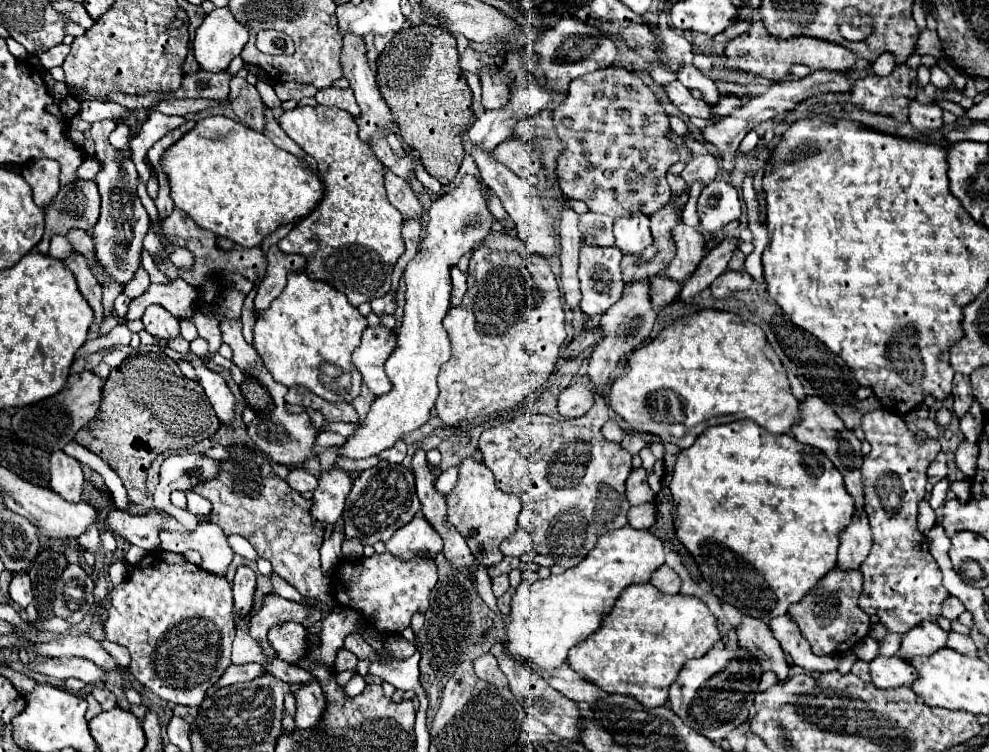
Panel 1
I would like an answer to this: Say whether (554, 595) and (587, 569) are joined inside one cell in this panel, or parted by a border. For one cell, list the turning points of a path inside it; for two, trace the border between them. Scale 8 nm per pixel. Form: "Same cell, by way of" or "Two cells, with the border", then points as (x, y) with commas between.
Same cell, by way of (572, 583)

